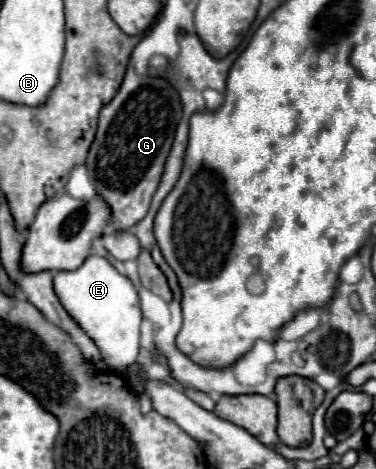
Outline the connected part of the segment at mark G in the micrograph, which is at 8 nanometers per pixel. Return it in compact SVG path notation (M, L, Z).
M133 67L127 69L113 101L101 109L99 129L85 165L95 181L95 191L113 211L113 229L131 229L145 217L153 191L159 187L181 115L183 107L173 83L153 69L135 73Z

